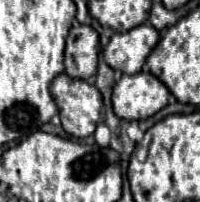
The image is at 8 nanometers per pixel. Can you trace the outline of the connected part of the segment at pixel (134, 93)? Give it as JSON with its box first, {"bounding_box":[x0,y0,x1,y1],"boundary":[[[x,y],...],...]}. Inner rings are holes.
{"bounding_box":[113,69,169,121],"boundary":[[[147,69],[135,73],[135,75],[123,75],[121,81],[115,85],[113,89],[113,109],[117,113],[117,117],[133,121],[133,119],[147,119],[151,115],[155,115],[159,109],[163,109],[167,105],[169,99],[169,89]]]}

